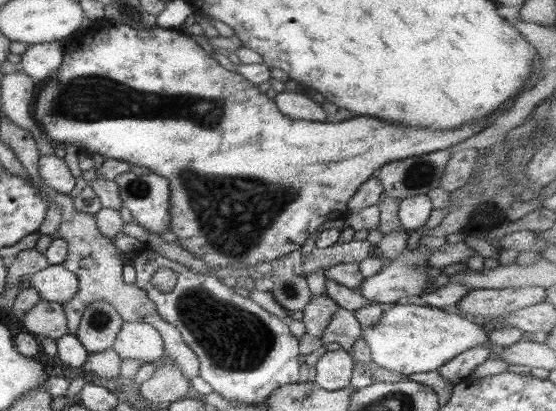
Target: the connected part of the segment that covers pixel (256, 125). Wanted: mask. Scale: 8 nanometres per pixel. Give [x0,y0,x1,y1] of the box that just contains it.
[32,18,519,270]

